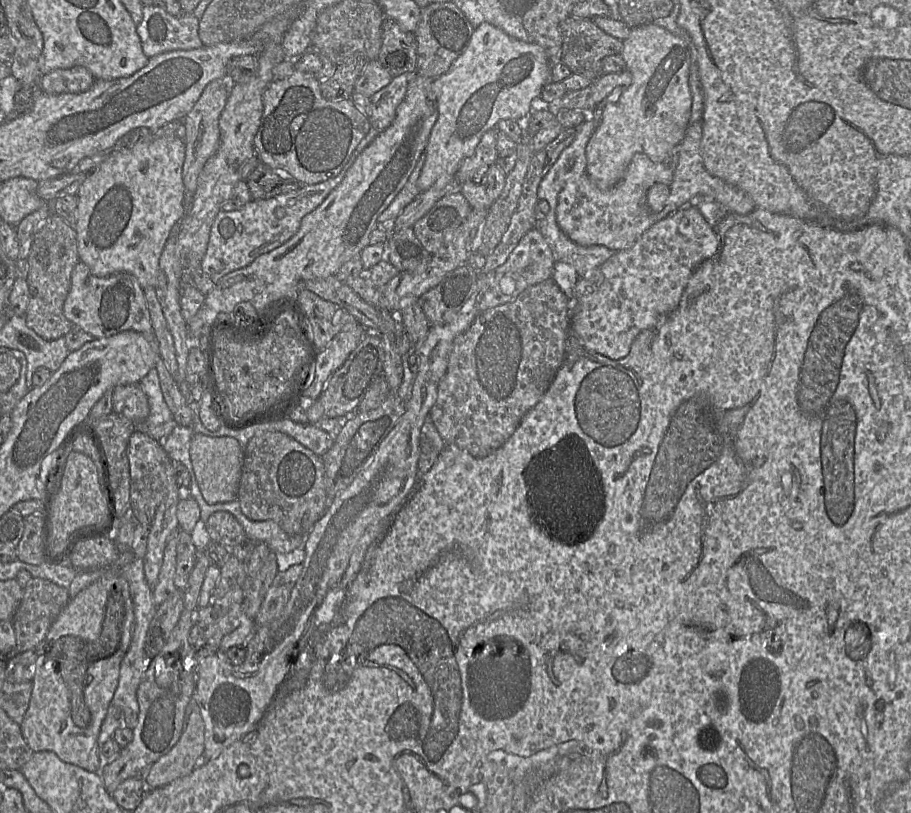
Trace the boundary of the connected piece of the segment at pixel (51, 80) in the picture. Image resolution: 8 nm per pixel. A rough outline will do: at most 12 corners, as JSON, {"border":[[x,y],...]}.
{"border":[[83,66],[55,69],[42,76],[50,95],[82,93],[94,82]]}

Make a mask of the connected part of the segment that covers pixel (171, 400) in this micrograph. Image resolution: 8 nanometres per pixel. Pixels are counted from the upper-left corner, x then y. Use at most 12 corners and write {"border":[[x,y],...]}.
{"border":[[162,357],[160,387],[175,421],[192,426],[196,409],[181,392]]}

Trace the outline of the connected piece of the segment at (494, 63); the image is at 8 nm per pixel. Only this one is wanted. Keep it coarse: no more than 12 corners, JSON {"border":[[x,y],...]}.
{"border":[[488,22],[431,82],[420,191],[455,182],[550,81],[541,46]]}

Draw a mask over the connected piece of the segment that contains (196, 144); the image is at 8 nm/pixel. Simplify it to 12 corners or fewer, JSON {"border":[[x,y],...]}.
{"border":[[211,81],[182,121],[187,210],[220,142],[233,82]]}

